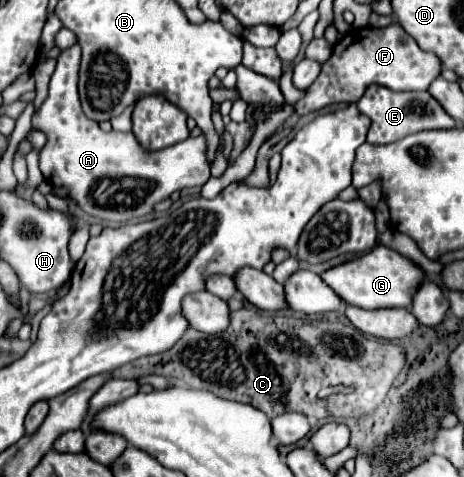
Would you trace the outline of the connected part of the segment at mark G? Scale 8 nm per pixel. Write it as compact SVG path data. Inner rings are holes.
M378 245L370 253L326 271L322 279L326 279L326 283L334 287L334 291L338 291L338 295L342 295L348 305L356 305L362 309L408 309L412 307L414 293L426 281L426 273L412 259L400 255L394 249Z

